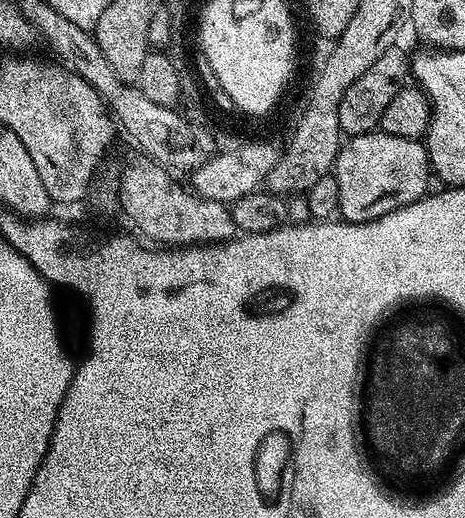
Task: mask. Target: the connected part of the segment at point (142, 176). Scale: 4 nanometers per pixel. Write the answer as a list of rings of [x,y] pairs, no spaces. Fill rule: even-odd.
[[[144,161],[137,166],[126,167],[124,175],[119,175],[118,183],[123,216],[128,217],[149,238],[149,243],[164,248],[211,246],[213,242],[229,242],[237,237],[237,226],[231,209],[225,203],[198,196],[185,183],[183,186],[175,182],[165,167]]]

